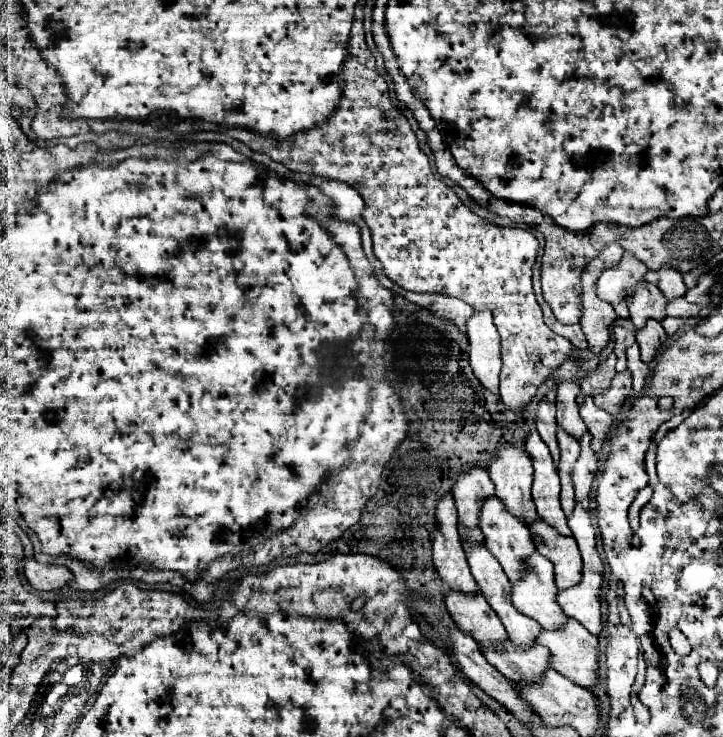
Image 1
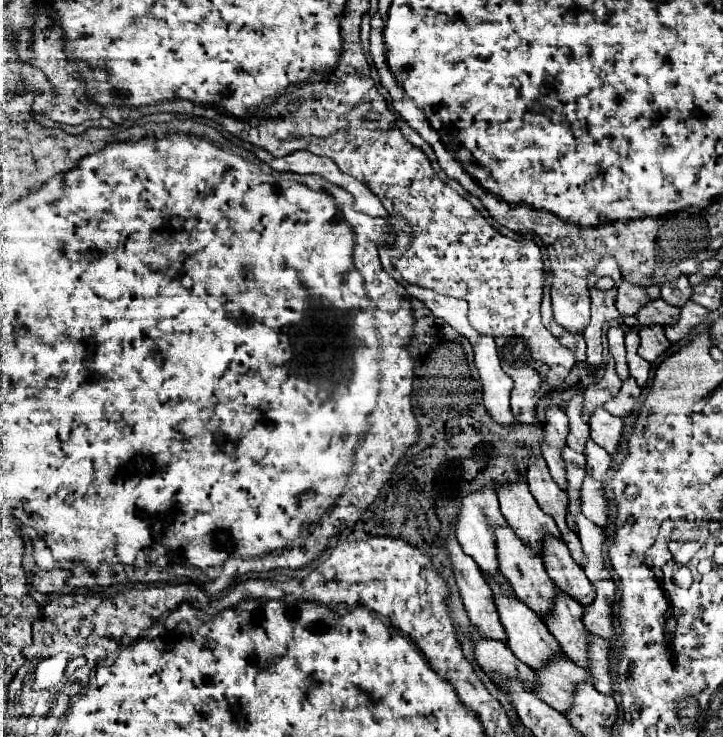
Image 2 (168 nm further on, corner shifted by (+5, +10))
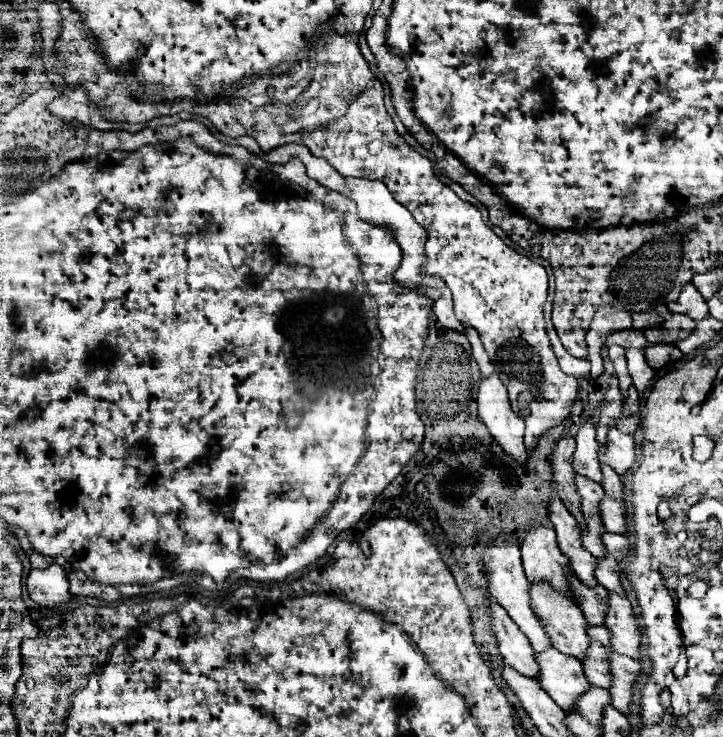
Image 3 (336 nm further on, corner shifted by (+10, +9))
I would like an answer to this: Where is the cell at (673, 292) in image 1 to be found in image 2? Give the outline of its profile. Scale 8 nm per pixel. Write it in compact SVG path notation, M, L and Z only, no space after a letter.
M682 275L676 281L662 283L660 293L662 293L662 299L668 301L670 305L682 305L682 301L690 299L690 283L688 283L688 277Z

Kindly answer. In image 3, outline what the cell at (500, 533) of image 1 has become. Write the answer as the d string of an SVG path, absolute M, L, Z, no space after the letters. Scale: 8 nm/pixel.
M547 582L531 584L531 606L533 606L535 614L539 616L539 620L545 624L545 630L547 630L549 638L553 640L553 646L567 656L583 660L587 654L587 648L589 648L589 636L587 636L589 622L585 620L581 610L571 600L567 600L563 594L555 592Z

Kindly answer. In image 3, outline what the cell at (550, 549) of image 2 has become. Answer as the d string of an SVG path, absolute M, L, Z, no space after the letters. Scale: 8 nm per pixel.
M569 576L569 584L573 594L577 596L577 604L581 612L585 614L587 622L591 626L603 626L605 624L605 614L607 614L607 604L609 604L609 592L603 586L587 588L577 576Z

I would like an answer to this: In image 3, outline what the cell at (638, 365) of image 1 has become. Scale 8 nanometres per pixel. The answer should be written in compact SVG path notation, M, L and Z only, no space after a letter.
M627 350L627 362L629 362L629 372L633 378L633 386L639 390L639 394L643 394L651 382L651 378L655 376L655 372L649 368L649 364L645 362L645 356L641 350Z

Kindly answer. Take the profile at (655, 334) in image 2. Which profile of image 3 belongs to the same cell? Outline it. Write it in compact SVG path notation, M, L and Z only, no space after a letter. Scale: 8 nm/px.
M649 346L645 348L645 358L653 370L659 370L671 362L681 360L683 354L677 350L677 346Z

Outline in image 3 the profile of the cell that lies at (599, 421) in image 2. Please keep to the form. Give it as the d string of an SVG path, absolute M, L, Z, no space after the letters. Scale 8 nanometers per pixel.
M617 428L609 430L609 442L603 448L605 448L605 454L601 454L599 460L607 466L613 466L613 470L619 476L623 476L627 470L631 470L633 464L637 462L633 436L621 434Z

